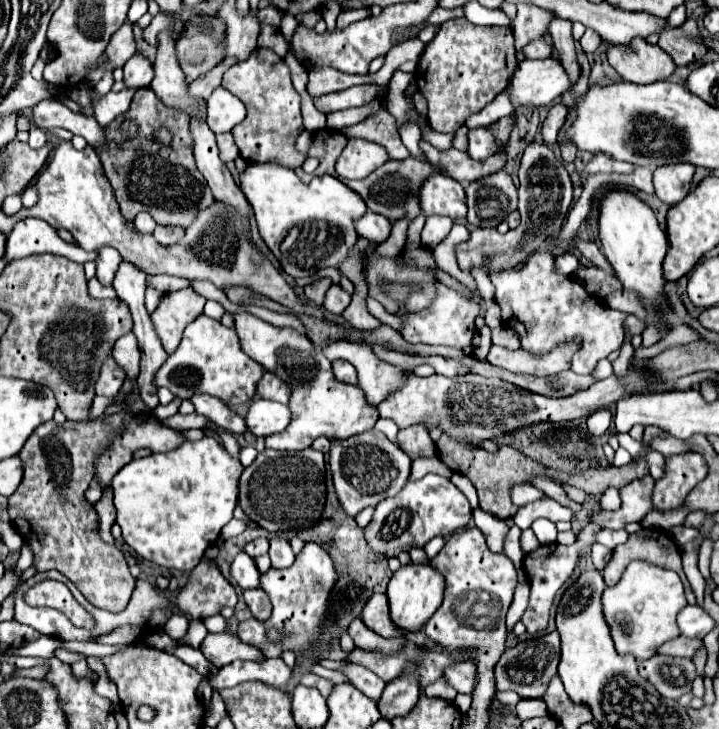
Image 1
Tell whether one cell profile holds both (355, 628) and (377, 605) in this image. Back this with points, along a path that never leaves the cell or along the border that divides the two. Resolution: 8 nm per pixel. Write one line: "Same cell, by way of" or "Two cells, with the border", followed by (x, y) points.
Two cells, with the border (360, 617), (362, 623), (369, 630), (372, 630), (379, 636), (383, 636), (383, 638), (394, 638), (402, 635)

